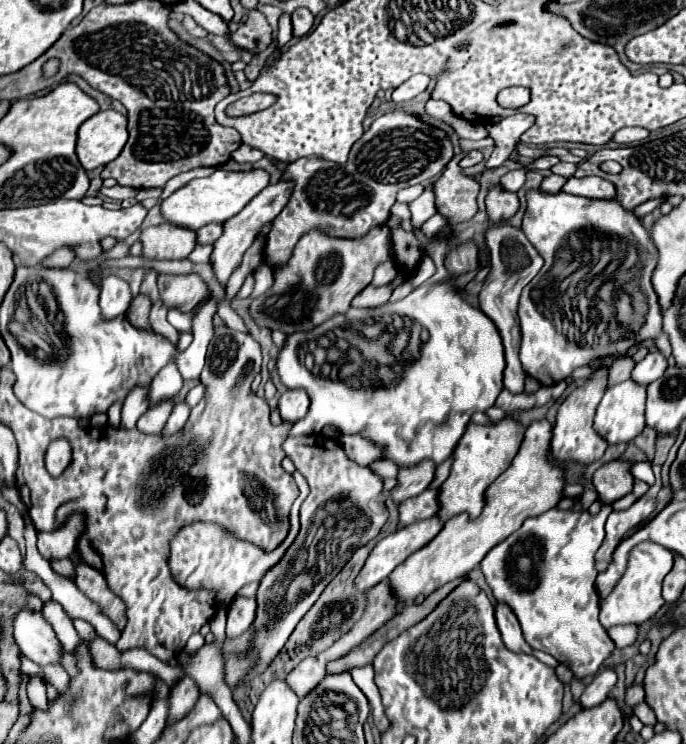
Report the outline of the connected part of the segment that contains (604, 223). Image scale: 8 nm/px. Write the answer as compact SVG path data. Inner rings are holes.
M527 190L527 210L521 222L521 228L527 236L527 240L537 248L541 258L545 260L541 272L525 286L521 300L519 300L519 324L521 324L521 364L523 370L539 380L541 386L551 386L559 380L565 380L575 368L587 366L597 362L599 358L605 358L609 354L625 354L631 346L643 342L643 340L653 340L657 334L661 334L661 306L657 302L657 294L651 286L651 274L657 258L657 250L653 248L653 242L647 234L647 230L641 226L639 218L633 212L625 212L623 206L617 200L591 200L591 198L581 198L573 194L547 194L541 190Z

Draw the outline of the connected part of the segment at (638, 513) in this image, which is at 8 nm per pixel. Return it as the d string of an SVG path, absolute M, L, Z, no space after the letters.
M641 496L631 508L621 510L621 512L611 512L605 524L605 540L601 544L601 548L595 554L595 562L597 562L597 570L603 572L609 564L611 564L611 556L613 550L617 548L617 544L631 532L635 530L641 522L645 522L649 518L649 514L655 510L657 500L651 496Z

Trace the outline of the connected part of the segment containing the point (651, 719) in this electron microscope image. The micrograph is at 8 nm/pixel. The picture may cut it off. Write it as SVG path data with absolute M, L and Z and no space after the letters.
M645 702L635 704L635 706L633 706L633 714L635 714L643 724L649 724L649 726L655 726L655 724L657 724L653 710L651 710L649 704L645 704Z

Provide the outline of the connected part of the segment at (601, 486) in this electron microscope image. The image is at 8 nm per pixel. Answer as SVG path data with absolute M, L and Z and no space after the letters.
M613 460L603 464L593 474L593 484L599 494L601 504L611 504L617 498L625 496L633 488L633 476L631 476L633 462L627 460Z

